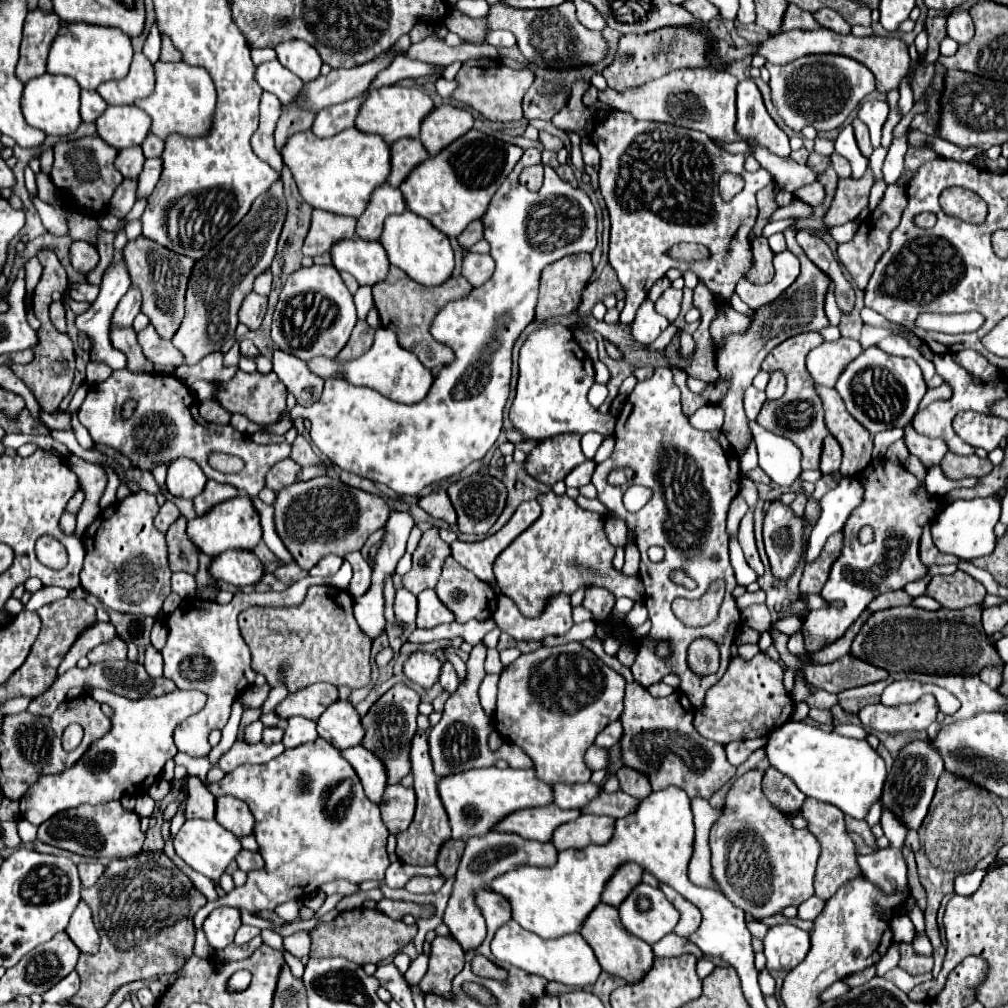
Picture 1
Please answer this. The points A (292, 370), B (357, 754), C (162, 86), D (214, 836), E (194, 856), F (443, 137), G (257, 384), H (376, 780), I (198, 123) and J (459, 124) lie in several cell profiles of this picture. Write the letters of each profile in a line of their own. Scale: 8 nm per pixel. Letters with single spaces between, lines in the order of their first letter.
A
B H
C I
D E
F J
G

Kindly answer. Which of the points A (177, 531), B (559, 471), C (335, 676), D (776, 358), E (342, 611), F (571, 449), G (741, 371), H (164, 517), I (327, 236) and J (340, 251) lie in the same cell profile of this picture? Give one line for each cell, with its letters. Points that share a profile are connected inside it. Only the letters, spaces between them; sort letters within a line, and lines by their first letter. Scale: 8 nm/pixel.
A
B F
C E
D
G
H
I
J

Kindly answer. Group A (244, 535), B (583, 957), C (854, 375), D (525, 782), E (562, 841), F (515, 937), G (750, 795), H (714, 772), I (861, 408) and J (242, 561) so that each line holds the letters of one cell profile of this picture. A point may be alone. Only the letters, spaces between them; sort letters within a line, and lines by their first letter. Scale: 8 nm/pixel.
A
B F
C I
D
E
G
H
J

